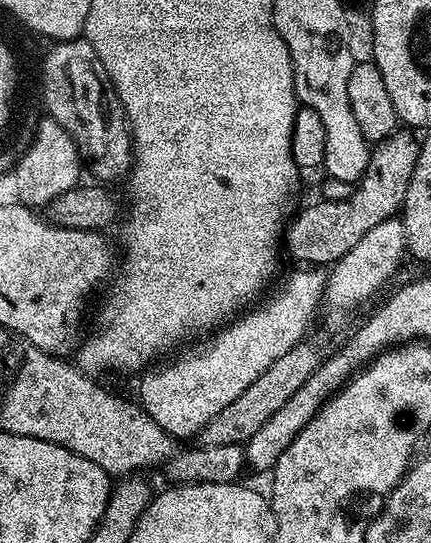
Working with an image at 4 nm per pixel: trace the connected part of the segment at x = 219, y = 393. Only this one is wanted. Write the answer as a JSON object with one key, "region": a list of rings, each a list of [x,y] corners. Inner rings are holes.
{"region":[[[322,268],[294,269],[298,270],[292,271],[278,287],[275,285],[257,305],[226,322],[217,331],[219,334],[211,340],[210,346],[204,347],[203,350],[194,350],[191,354],[182,354],[179,358],[171,357],[166,360],[171,362],[163,361],[158,364],[163,366],[155,365],[141,375],[143,378],[138,386],[137,401],[142,409],[148,412],[148,416],[152,416],[152,420],[156,420],[160,428],[164,428],[164,432],[179,440],[193,439],[202,431],[204,424],[208,424],[208,420],[212,420],[216,412],[228,408],[228,404],[232,404],[232,400],[236,400],[236,396],[240,396],[240,392],[244,392],[244,388],[248,388],[248,384],[252,384],[256,376],[262,375],[273,362],[284,356],[284,352],[288,352],[296,343],[307,337],[309,330],[306,329],[310,326],[310,320],[318,305],[321,307],[324,302],[327,271]]]}

